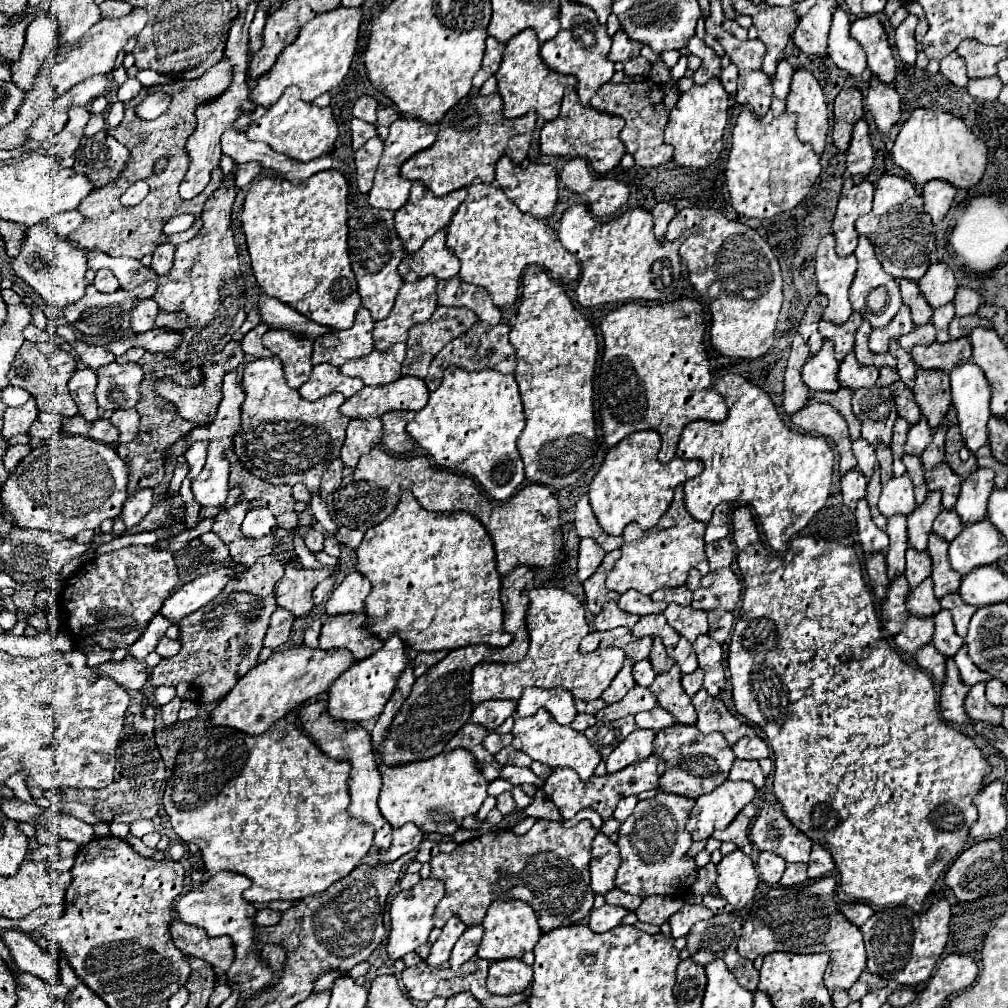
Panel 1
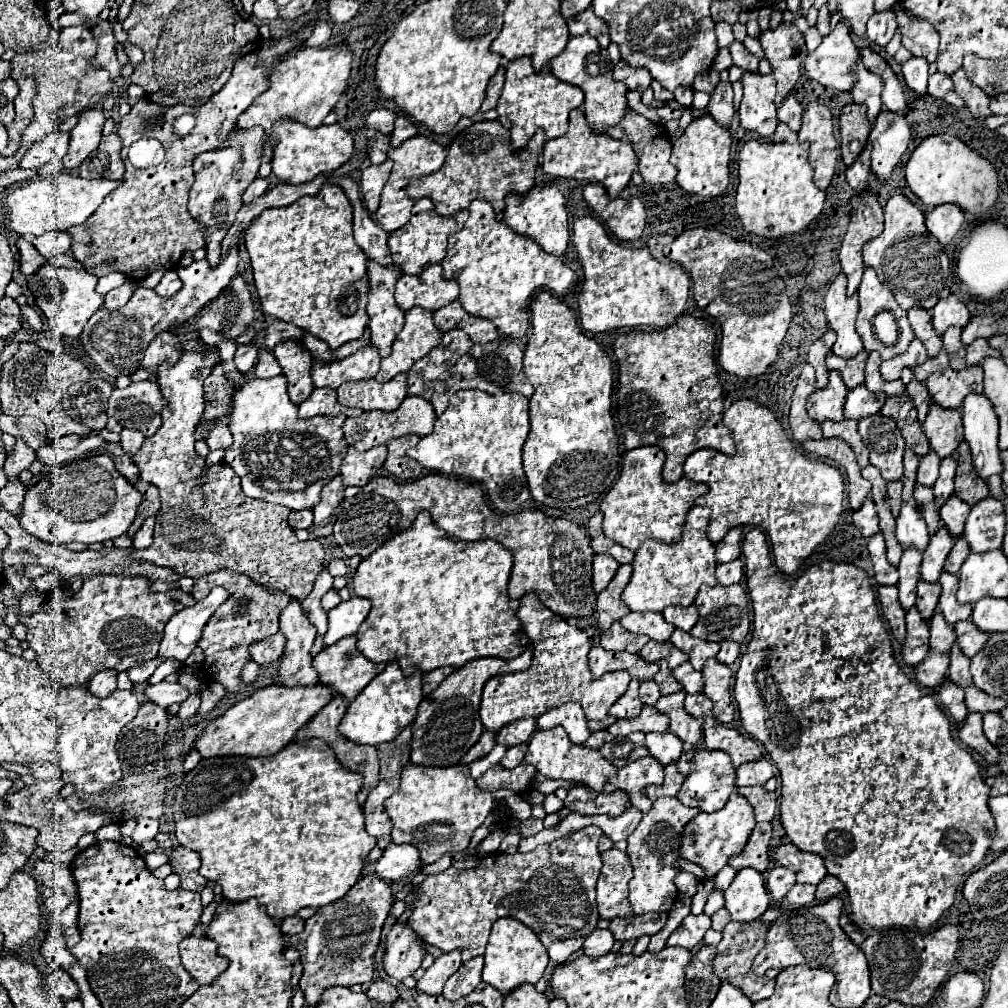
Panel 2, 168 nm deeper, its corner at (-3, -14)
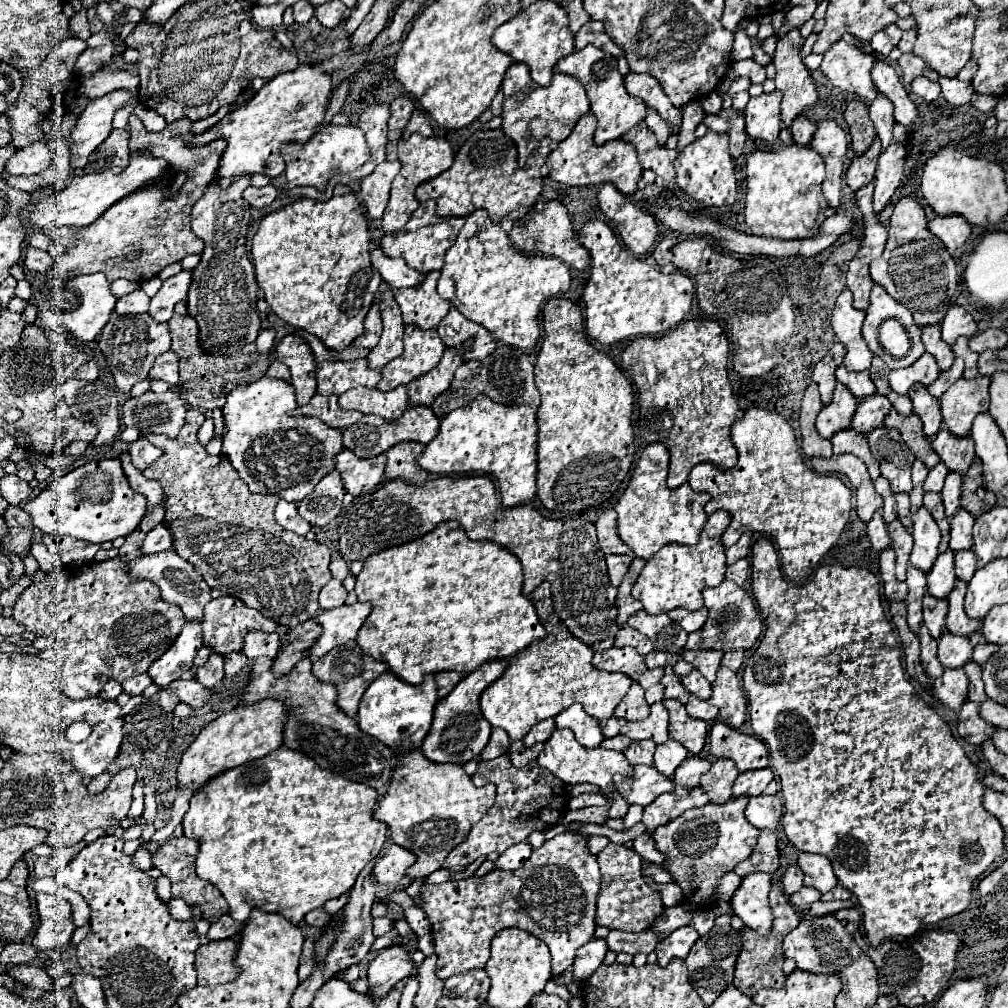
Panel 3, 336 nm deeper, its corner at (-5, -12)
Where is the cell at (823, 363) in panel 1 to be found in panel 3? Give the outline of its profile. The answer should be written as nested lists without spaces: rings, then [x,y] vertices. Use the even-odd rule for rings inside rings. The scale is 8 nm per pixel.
[[[836,384],[832,402],[826,404],[816,418],[818,434],[824,438],[830,438],[834,432],[850,428],[854,408],[856,408],[854,396],[850,396],[850,392],[846,392],[846,388],[842,388],[842,384]]]

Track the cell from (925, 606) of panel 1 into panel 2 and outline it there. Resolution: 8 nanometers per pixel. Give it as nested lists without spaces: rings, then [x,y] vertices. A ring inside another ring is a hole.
[[[936,608],[936,614],[930,620],[930,648],[936,652],[948,654],[954,642],[956,642],[954,628],[944,622],[944,618],[940,616],[940,610]]]

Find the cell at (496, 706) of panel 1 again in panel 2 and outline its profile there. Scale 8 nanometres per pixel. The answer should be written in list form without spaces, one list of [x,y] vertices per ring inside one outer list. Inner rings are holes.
[[[524,718],[518,722],[512,722],[510,726],[504,726],[502,730],[496,732],[496,742],[504,744],[504,746],[518,746],[528,742],[528,738],[536,732],[536,720],[532,718]]]

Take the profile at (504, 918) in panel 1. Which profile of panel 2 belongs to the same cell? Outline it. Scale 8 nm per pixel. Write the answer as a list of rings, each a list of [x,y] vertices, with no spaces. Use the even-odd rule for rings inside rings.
[[[500,918],[490,932],[490,940],[484,954],[482,980],[492,984],[502,996],[510,994],[522,984],[536,984],[548,966],[548,952],[536,934],[514,918]]]

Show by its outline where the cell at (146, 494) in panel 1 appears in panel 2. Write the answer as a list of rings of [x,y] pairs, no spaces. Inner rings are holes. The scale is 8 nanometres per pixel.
[[[150,516],[142,524],[142,528],[136,532],[136,536],[132,540],[134,548],[148,548],[148,546],[152,546],[152,530],[154,530],[154,516]]]

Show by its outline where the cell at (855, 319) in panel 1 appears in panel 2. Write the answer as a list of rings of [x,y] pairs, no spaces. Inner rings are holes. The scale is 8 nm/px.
[[[860,352],[856,358],[852,360],[844,360],[836,354],[828,354],[826,358],[826,366],[828,370],[838,370],[842,374],[842,380],[844,384],[852,390],[860,384],[864,384],[864,366],[866,366],[866,358],[868,358],[868,352]]]

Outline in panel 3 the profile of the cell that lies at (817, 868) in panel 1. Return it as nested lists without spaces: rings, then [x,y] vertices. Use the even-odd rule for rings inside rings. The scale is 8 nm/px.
[[[836,884],[830,892],[826,892],[826,894],[822,894],[822,898],[820,900],[848,900],[852,894],[850,894],[850,890],[846,890],[842,884]]]

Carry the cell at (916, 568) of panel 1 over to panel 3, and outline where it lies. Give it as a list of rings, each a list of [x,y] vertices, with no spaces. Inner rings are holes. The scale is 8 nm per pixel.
[[[930,594],[924,596],[924,624],[930,630],[930,634],[936,638],[944,630],[944,618],[946,618],[948,600],[946,598],[934,598]]]

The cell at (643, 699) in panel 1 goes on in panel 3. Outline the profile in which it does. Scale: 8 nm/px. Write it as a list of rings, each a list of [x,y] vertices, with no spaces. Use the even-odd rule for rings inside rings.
[[[662,702],[654,704],[650,708],[650,716],[642,722],[626,722],[620,728],[620,734],[632,738],[632,740],[642,740],[650,738],[656,744],[662,744],[668,740],[668,712],[662,706]]]

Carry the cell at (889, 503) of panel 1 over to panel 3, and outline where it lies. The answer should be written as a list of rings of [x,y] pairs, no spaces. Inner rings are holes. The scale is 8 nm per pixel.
[[[924,506],[912,514],[912,538],[914,550],[910,554],[910,564],[922,568],[922,572],[928,572],[938,556],[940,528]]]

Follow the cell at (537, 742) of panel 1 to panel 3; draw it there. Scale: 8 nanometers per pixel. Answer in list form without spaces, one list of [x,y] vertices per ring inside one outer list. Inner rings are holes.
[[[554,730],[552,736],[544,742],[544,750],[538,754],[538,764],[546,770],[550,770],[556,778],[560,778],[566,784],[578,784],[578,782],[590,782],[600,786],[604,792],[612,790],[612,776],[622,774],[630,776],[632,766],[624,758],[622,752],[606,750],[606,748],[584,748],[576,742],[574,734],[570,730]]]

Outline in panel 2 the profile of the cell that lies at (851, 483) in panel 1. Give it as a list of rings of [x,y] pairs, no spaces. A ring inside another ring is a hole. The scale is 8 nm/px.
[[[866,498],[862,508],[852,512],[852,520],[864,538],[870,538],[870,534],[876,534],[880,530],[878,528],[878,514],[876,514],[876,506],[874,506],[872,498]]]

